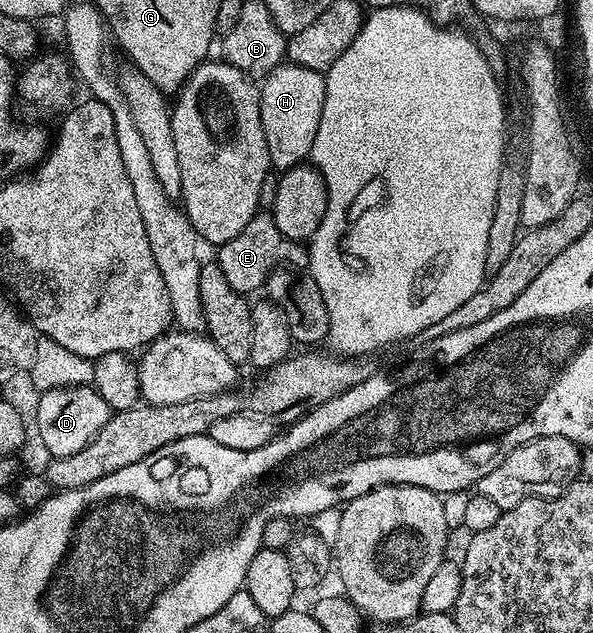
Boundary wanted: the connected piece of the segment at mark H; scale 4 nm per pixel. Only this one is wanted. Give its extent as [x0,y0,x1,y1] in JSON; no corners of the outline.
[261,62,326,171]

